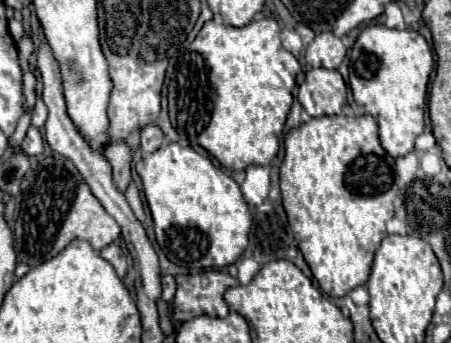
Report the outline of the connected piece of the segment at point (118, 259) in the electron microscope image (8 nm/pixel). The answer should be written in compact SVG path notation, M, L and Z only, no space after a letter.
M110 243L106 249L102 249L102 251L100 251L100 255L102 255L106 261L110 261L110 263L114 265L114 269L116 269L118 277L120 277L120 279L124 279L126 269L128 269L128 261L126 261L126 257L124 257L124 253L122 253L120 245L118 245L118 243Z

